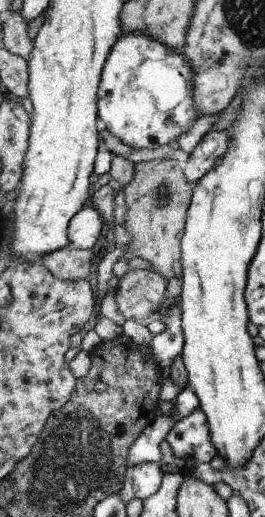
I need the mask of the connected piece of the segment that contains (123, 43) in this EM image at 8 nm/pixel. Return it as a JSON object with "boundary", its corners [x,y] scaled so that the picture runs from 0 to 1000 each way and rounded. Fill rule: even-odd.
{"boundary":[[[475,62],[445,74],[445,91],[430,91],[430,106],[415,106],[415,122],[400,124],[400,145],[385,155],[385,222],[377,240],[453,267],[453,273],[494,280],[506,288],[589,288],[604,280],[672,273],[725,246],[751,246],[736,236],[751,215],[736,201],[736,137],[721,122],[691,108],[683,95],[626,89],[543,62]]]}

